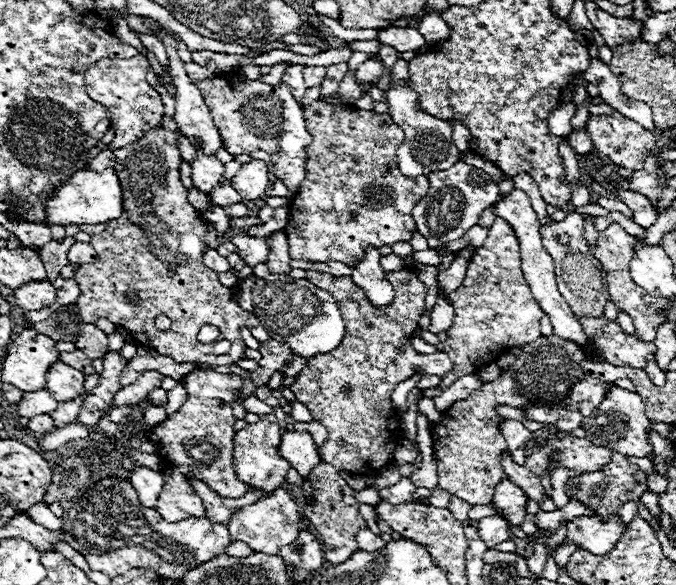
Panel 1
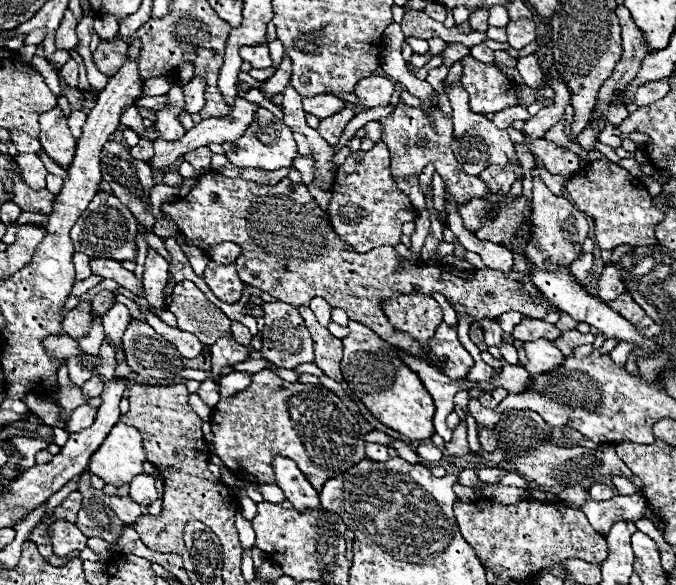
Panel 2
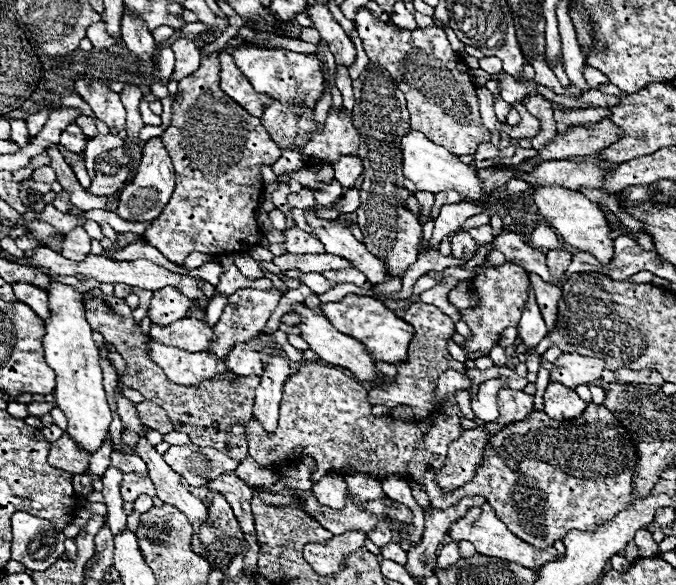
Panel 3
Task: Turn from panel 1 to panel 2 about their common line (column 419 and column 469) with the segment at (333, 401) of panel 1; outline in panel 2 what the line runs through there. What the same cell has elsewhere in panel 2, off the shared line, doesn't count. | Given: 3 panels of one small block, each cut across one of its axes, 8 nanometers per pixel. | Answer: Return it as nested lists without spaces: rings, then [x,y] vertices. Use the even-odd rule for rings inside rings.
[[[206,172],[206,174],[202,174],[200,176],[200,180],[196,182],[196,186],[182,198],[182,200],[178,200],[178,202],[174,202],[174,204],[162,204],[160,206],[166,214],[170,214],[172,216],[172,220],[178,224],[178,228],[180,228],[180,232],[188,238],[188,240],[192,240],[194,242],[194,246],[196,248],[200,248],[202,252],[208,252],[208,248],[212,248],[212,246],[216,246],[216,244],[222,244],[222,242],[236,242],[236,244],[240,244],[240,248],[242,248],[242,254],[240,254],[240,258],[238,258],[238,276],[246,282],[246,284],[250,284],[250,286],[256,286],[256,288],[260,288],[262,292],[266,292],[270,294],[270,296],[274,296],[274,298],[278,298],[278,300],[282,300],[282,302],[286,302],[293,306],[308,306],[310,302],[312,302],[312,298],[316,298],[316,296],[320,296],[320,298],[324,298],[332,308],[342,308],[342,310],[346,310],[346,314],[350,316],[350,320],[356,320],[356,322],[360,322],[360,324],[364,324],[364,326],[368,326],[368,328],[372,328],[372,332],[376,332],[382,340],[386,340],[386,342],[390,342],[390,344],[396,344],[400,350],[404,350],[404,352],[408,352],[408,354],[412,354],[412,356],[416,356],[416,358],[424,358],[424,360],[428,360],[430,362],[430,356],[428,354],[432,354],[432,364],[442,372],[442,374],[446,374],[446,376],[452,376],[452,378],[456,378],[456,380],[460,380],[460,378],[466,378],[468,376],[468,372],[470,372],[470,368],[474,366],[474,360],[472,360],[472,356],[468,354],[468,350],[460,344],[460,340],[458,340],[458,332],[456,332],[456,326],[448,326],[446,322],[442,322],[438,328],[436,328],[436,334],[432,336],[432,340],[428,340],[428,350],[418,342],[418,340],[414,340],[412,336],[408,336],[408,334],[404,334],[404,332],[396,332],[394,328],[392,328],[392,324],[390,324],[390,320],[388,320],[388,316],[384,314],[384,310],[382,310],[382,302],[384,300],[388,300],[388,298],[392,298],[392,296],[404,296],[404,294],[414,294],[414,292],[420,292],[420,294],[424,294],[424,296],[432,296],[434,292],[438,292],[438,294],[442,294],[442,296],[446,296],[448,300],[452,300],[452,304],[454,304],[454,308],[456,308],[456,314],[458,314],[458,318],[462,318],[462,316],[468,316],[470,318],[470,322],[480,322],[480,320],[484,320],[484,318],[498,318],[500,314],[506,314],[506,312],[510,312],[510,310],[516,310],[516,312],[522,312],[522,314],[528,314],[528,316],[534,316],[534,318],[544,318],[544,314],[548,312],[548,310],[558,310],[558,308],[554,308],[552,304],[548,304],[548,300],[546,298],[542,298],[544,300],[544,304],[536,304],[526,292],[524,292],[524,288],[522,288],[522,284],[520,284],[520,276],[516,274],[516,272],[512,272],[510,276],[504,276],[502,272],[496,272],[496,270],[476,270],[474,272],[474,276],[470,278],[470,280],[464,280],[464,278],[458,278],[458,276],[454,276],[452,272],[448,272],[446,268],[442,268],[442,266],[432,266],[432,264],[424,264],[422,268],[420,266],[414,266],[414,264],[406,264],[404,266],[404,270],[402,272],[398,272],[398,258],[400,258],[400,254],[392,248],[392,246],[378,246],[378,248],[372,248],[370,252],[364,252],[364,254],[360,254],[360,252],[356,252],[350,244],[344,244],[344,240],[340,240],[340,236],[336,236],[336,232],[334,232],[334,228],[332,228],[332,222],[330,222],[330,218],[328,218],[328,214],[316,204],[316,200],[310,196],[310,192],[308,192],[308,188],[304,186],[304,184],[294,184],[292,180],[288,180],[288,178],[284,178],[284,180],[280,180],[278,184],[274,184],[274,186],[262,186],[262,184],[254,184],[254,182],[248,182],[248,180],[242,180],[242,178],[226,178],[226,176],[222,176],[222,174],[216,174],[216,172]]]

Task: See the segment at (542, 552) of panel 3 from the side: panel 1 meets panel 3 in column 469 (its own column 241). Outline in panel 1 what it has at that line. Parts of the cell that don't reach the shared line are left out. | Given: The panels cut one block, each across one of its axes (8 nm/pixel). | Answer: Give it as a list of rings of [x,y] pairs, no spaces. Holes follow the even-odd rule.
[[[286,488],[274,490],[270,496],[258,500],[254,506],[246,506],[240,512],[236,512],[228,522],[228,532],[232,540],[242,540],[250,544],[256,552],[264,554],[278,554],[282,546],[292,544],[298,538],[300,532],[300,508],[292,500]]]

